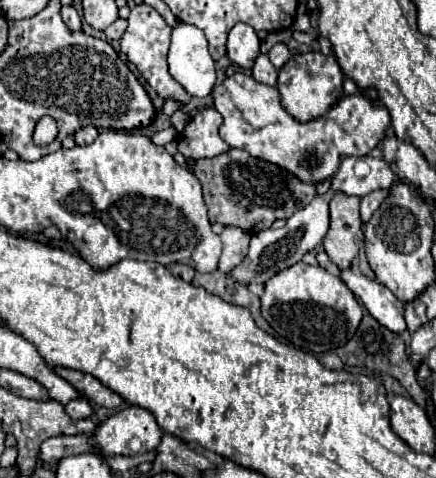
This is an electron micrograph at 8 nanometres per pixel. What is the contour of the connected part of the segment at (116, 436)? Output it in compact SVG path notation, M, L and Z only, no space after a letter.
M131 405L115 415L109 415L105 421L101 421L93 433L79 433L79 435L59 435L59 437L49 437L47 441L43 441L41 445L41 459L43 461L59 461L63 457L69 455L81 455L81 453L97 453L103 457L113 457L113 455L135 455L135 451L131 451L129 443L131 439L137 437L141 441L141 451L139 453L147 453L157 449L157 445L161 443L163 431L159 429L153 413L149 409Z

